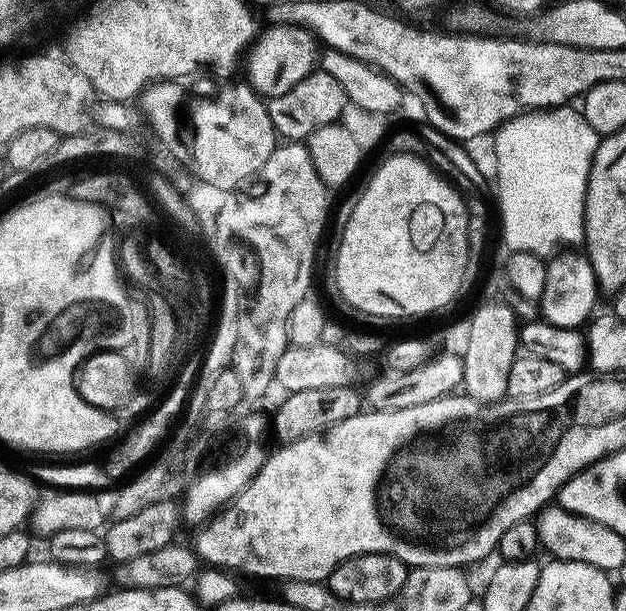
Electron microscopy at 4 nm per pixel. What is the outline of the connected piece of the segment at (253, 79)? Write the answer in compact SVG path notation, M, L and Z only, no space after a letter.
M285 24L267 25L267 30L257 35L249 43L248 49L244 54L244 62L246 58L246 78L251 90L263 99L269 100L276 96L284 96L284 92L288 92L292 88L296 88L296 84L300 84L300 80L304 80L304 76L311 73L316 68L316 63L320 57L320 46L310 31L300 28L299 26L287 26Z

